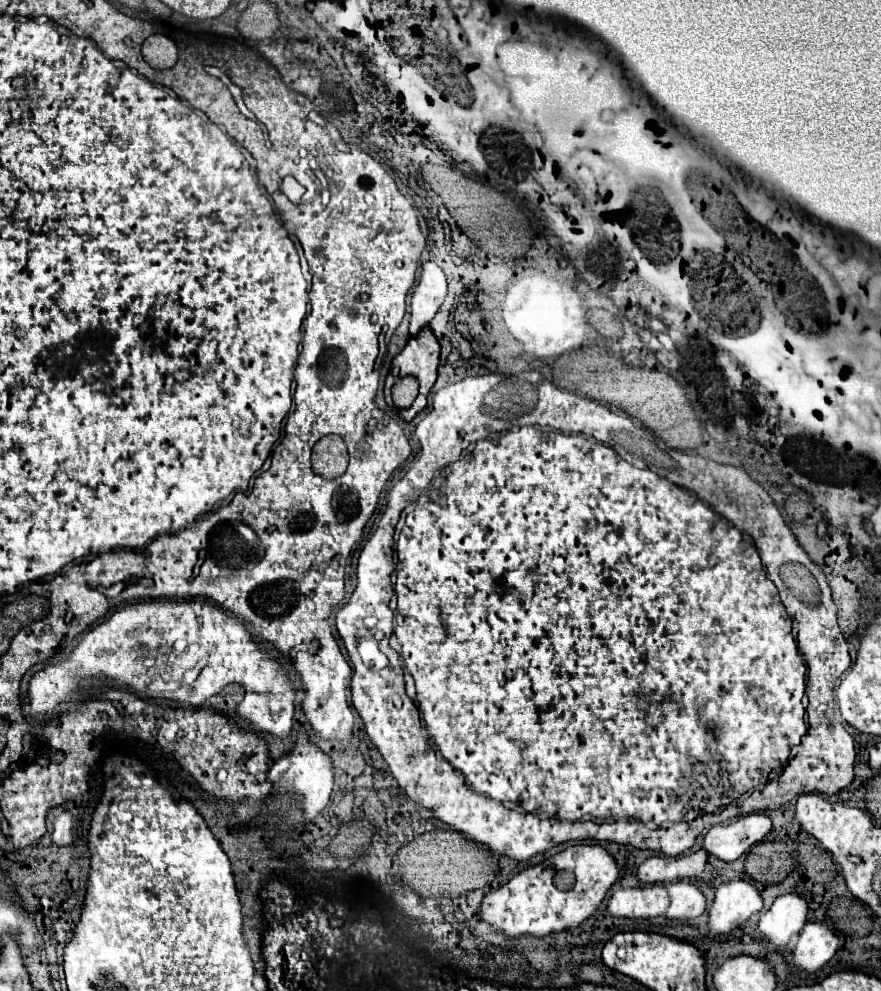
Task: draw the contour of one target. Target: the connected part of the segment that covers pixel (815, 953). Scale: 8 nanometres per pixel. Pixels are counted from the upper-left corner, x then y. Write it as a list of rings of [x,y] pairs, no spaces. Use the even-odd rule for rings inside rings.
[[[807,922],[795,946],[795,966],[805,972],[815,972],[827,964],[839,950],[839,936],[825,922]]]

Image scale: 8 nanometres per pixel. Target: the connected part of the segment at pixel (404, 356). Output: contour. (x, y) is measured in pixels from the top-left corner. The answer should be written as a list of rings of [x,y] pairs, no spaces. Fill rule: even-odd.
[[[429,326],[419,330],[417,336],[411,336],[405,348],[395,356],[395,364],[399,366],[399,376],[415,376],[419,380],[419,396],[415,402],[401,412],[403,420],[411,422],[427,404],[427,394],[437,380],[439,366],[439,342]]]

